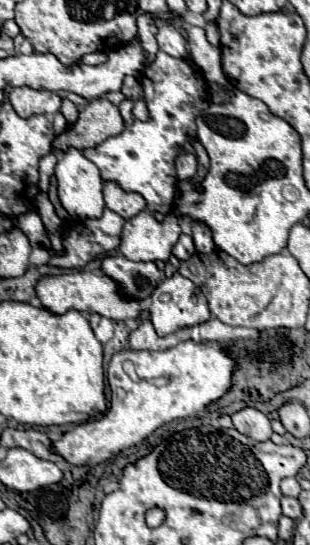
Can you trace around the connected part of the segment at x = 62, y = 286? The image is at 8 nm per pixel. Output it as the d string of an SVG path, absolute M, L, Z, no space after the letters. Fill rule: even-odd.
M76 271L76 273L66 273L58 277L42 277L40 283L36 285L38 297L46 309L52 313L66 313L68 309L76 311L86 311L86 313L98 313L102 317L114 319L114 321L126 321L126 319L136 319L144 321L148 319L148 311L142 309L138 299L124 299L120 291L116 291L116 283L108 279L108 275L96 275L90 271Z

